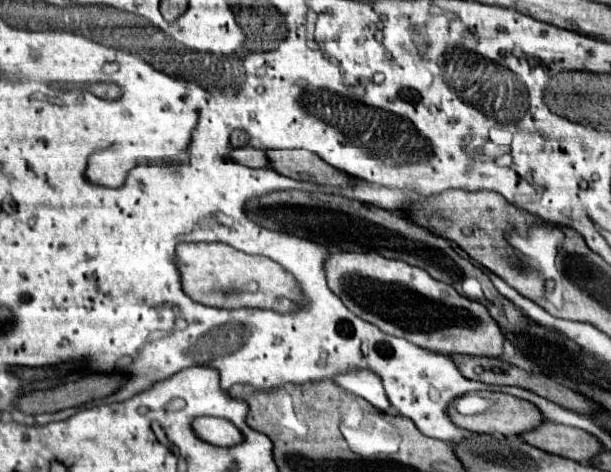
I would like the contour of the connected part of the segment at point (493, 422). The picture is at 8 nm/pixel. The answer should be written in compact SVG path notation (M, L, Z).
M489 394L497 400L497 406L475 416L465 416L451 408L451 420L471 432L479 434L503 434L503 436L521 436L527 430L535 430L535 426L541 426L545 416L541 410L523 398L515 398L511 394Z

